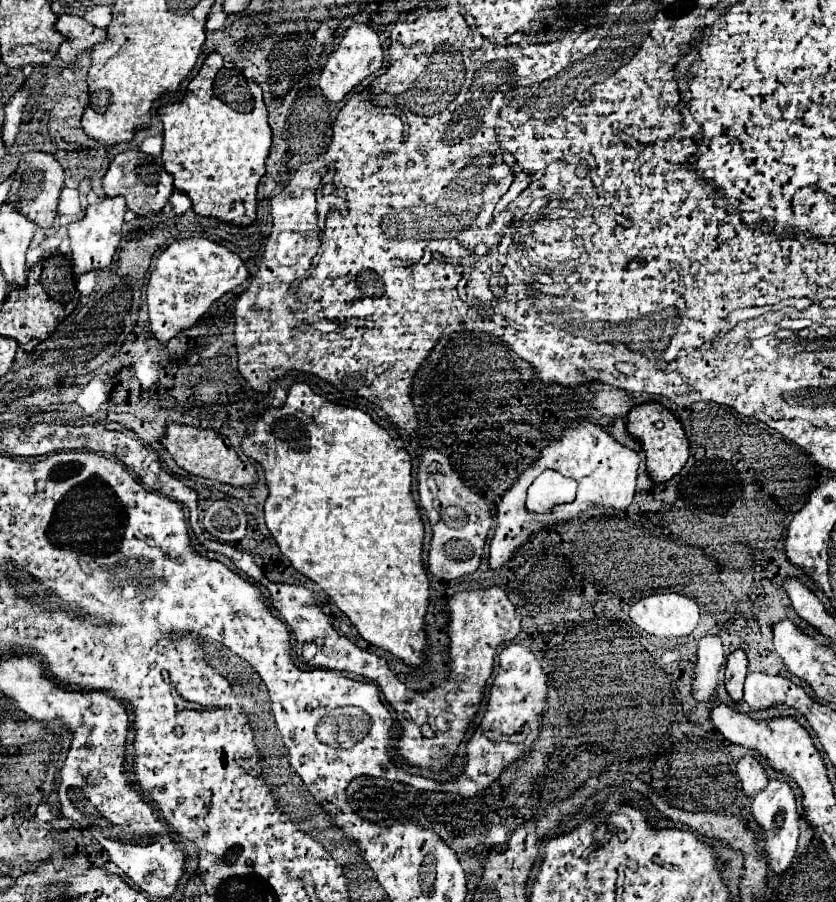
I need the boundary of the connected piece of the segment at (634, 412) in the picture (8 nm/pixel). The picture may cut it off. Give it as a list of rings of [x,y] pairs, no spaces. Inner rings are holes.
[[[642,402],[634,406],[628,414],[628,432],[642,444],[648,462],[648,474],[654,482],[670,480],[690,458],[690,442],[684,434],[680,418],[660,402]]]

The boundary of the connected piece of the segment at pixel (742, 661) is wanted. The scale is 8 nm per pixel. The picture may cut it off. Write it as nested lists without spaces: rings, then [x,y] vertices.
[[[738,648],[726,658],[726,670],[724,670],[726,690],[734,702],[742,700],[742,684],[744,684],[746,672],[748,672],[748,658],[746,658],[746,652]]]

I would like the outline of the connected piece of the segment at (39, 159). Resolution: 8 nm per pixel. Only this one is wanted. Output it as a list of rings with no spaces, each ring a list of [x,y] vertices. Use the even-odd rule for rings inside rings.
[[[26,152],[20,158],[12,190],[10,190],[10,200],[14,206],[26,214],[30,220],[34,220],[42,228],[50,228],[56,218],[56,208],[58,208],[58,196],[64,186],[64,170],[58,164],[58,160],[48,154],[48,152]]]

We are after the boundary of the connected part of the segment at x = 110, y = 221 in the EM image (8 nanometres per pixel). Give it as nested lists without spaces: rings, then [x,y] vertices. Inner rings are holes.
[[[122,196],[102,198],[100,202],[90,204],[86,208],[86,214],[80,220],[70,222],[68,236],[70,236],[72,262],[74,262],[76,274],[106,268],[112,262],[114,252],[120,246],[120,230],[122,230],[122,224],[124,224],[124,212],[126,212],[126,202],[124,202]]]

